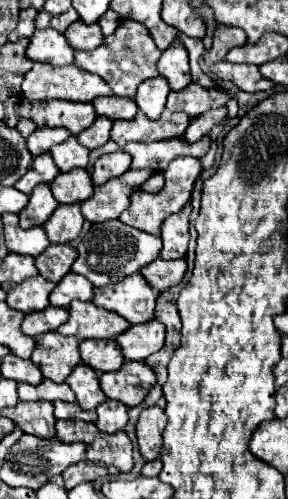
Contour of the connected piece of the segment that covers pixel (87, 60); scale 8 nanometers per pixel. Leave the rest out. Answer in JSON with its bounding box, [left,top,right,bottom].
[74,20,162,98]

